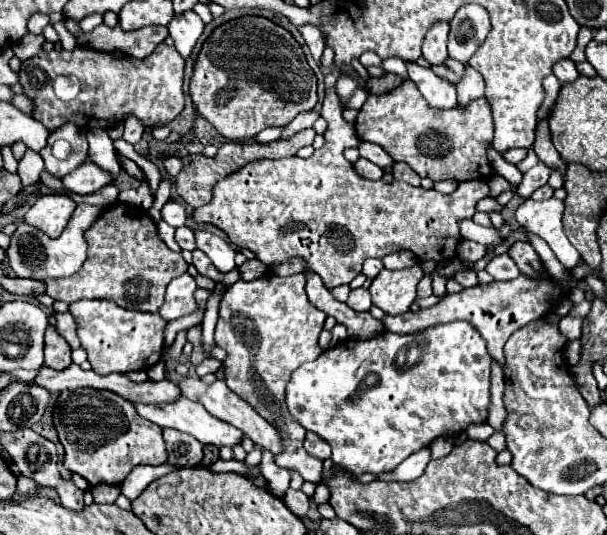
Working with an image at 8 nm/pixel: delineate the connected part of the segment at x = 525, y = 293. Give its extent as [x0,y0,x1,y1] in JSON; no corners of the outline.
[383,267,569,365]

